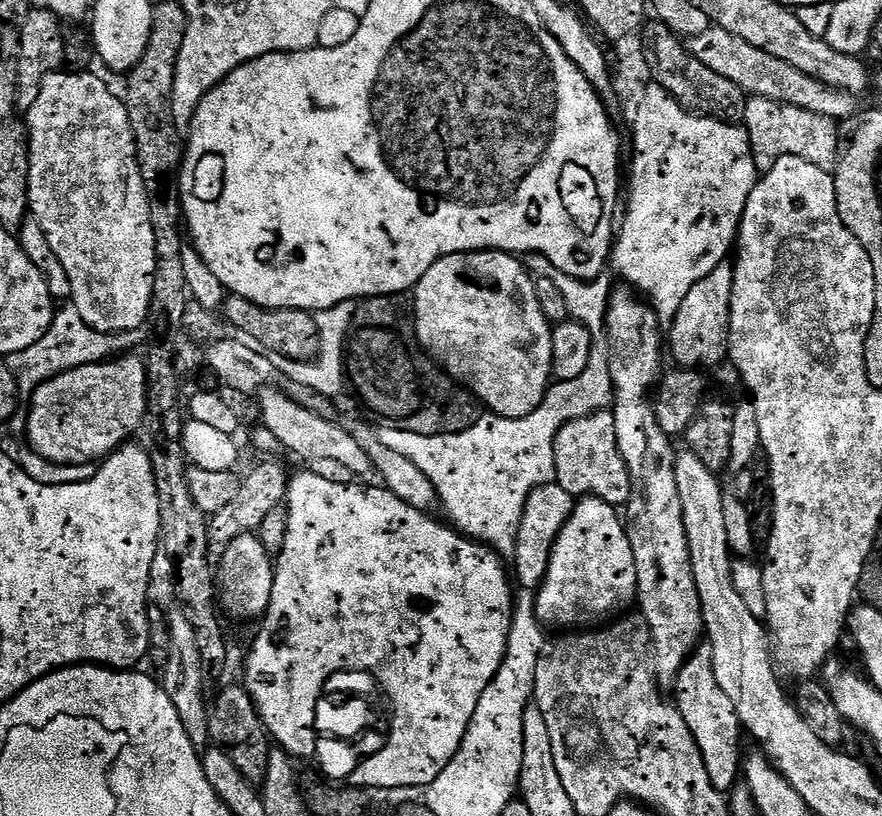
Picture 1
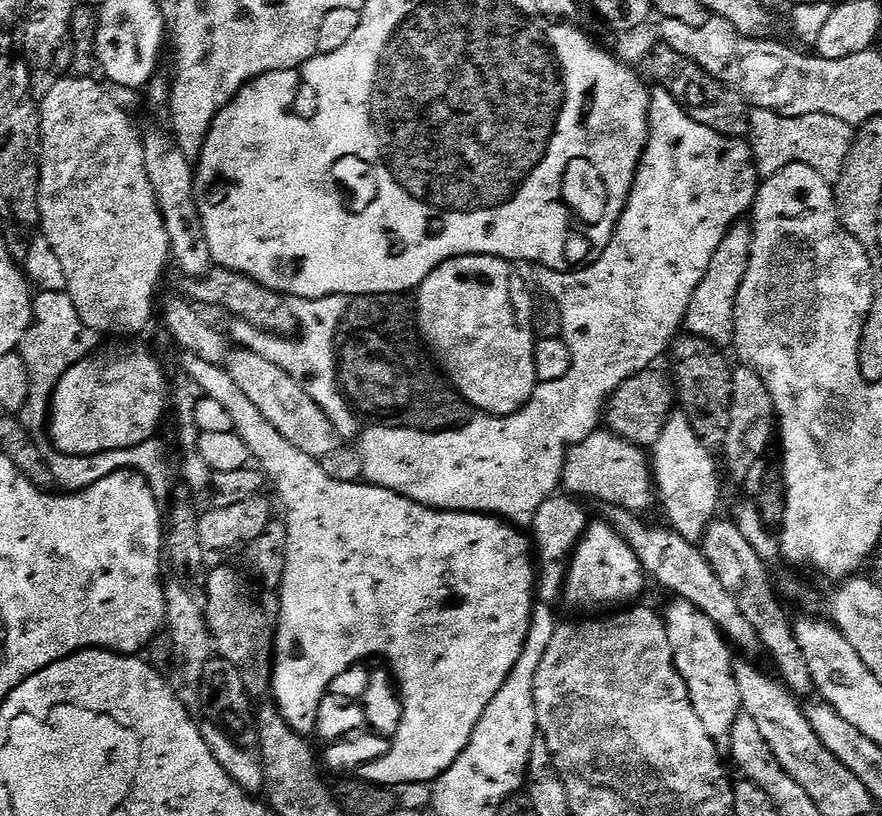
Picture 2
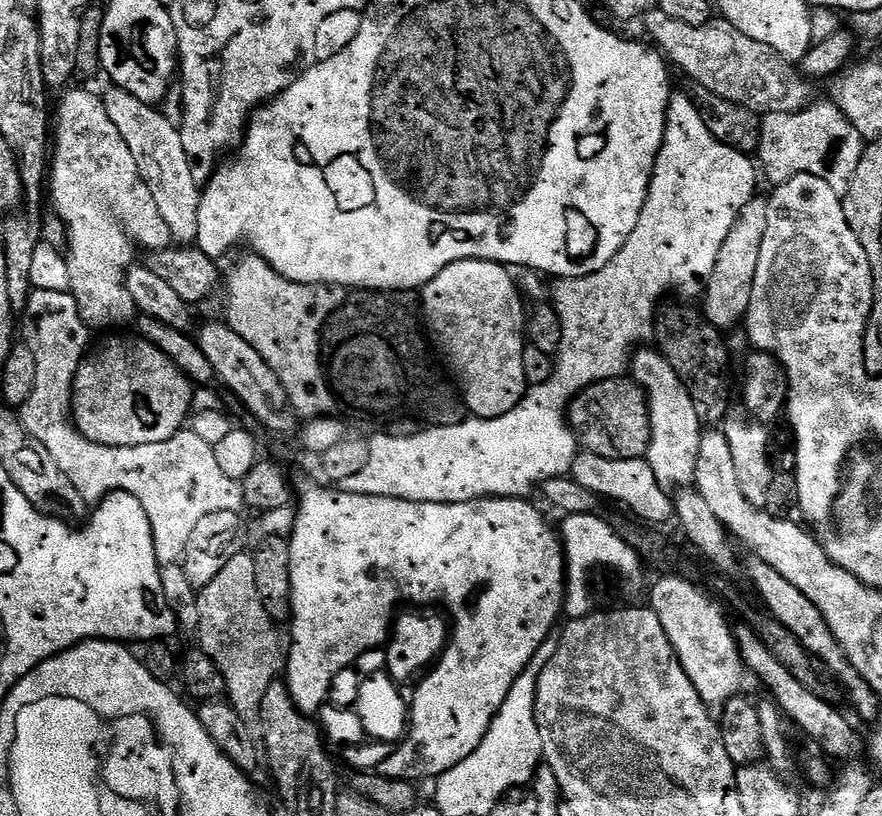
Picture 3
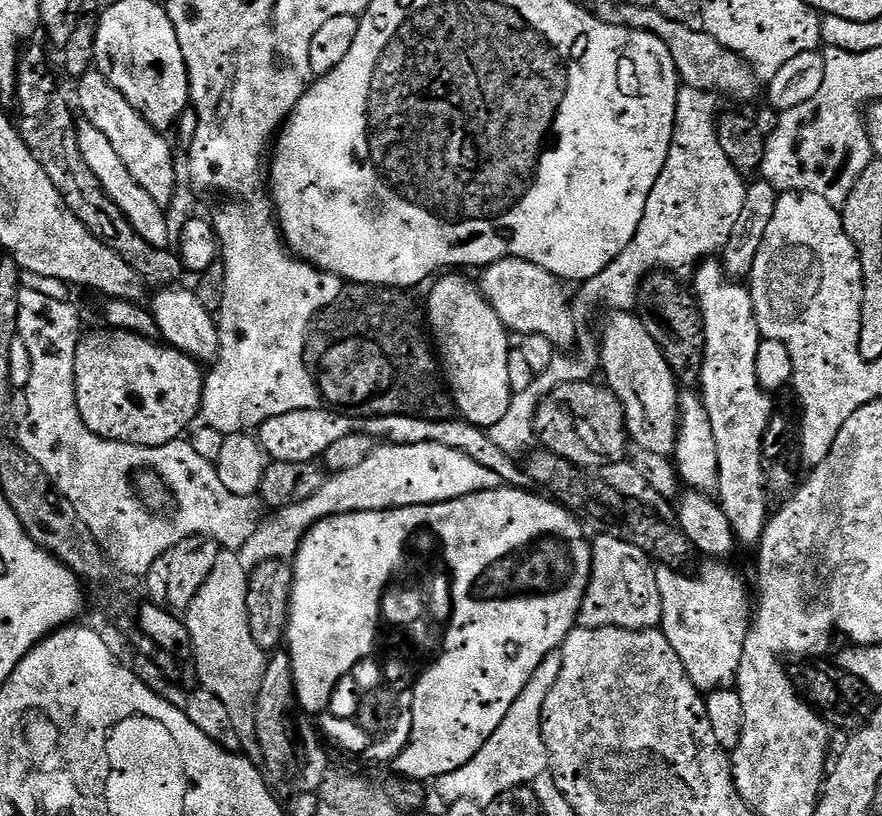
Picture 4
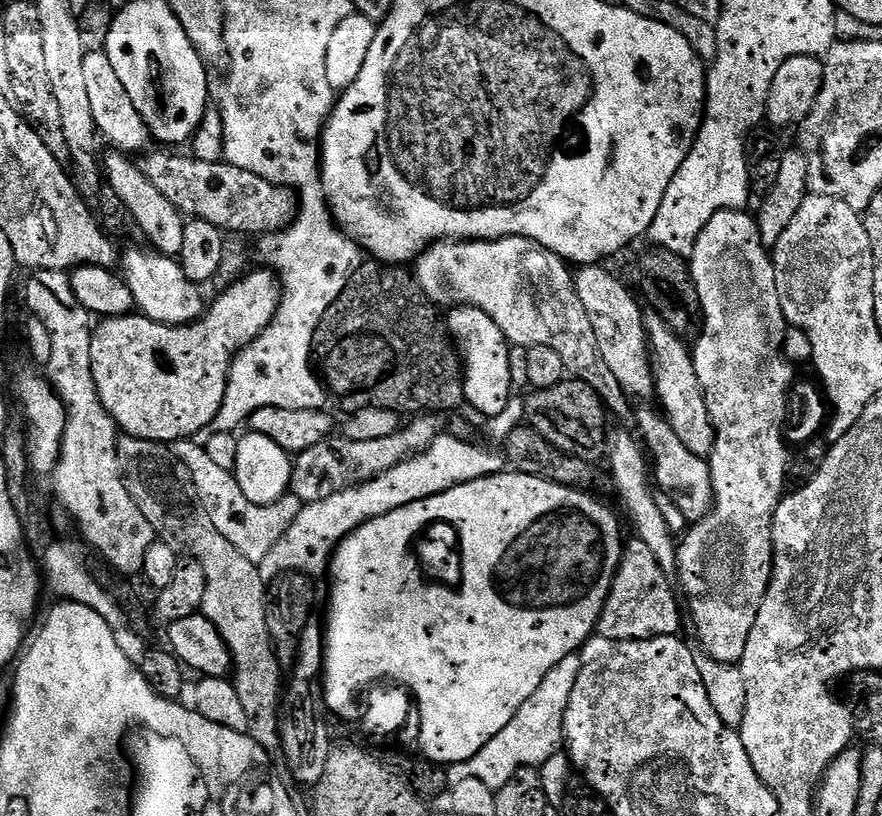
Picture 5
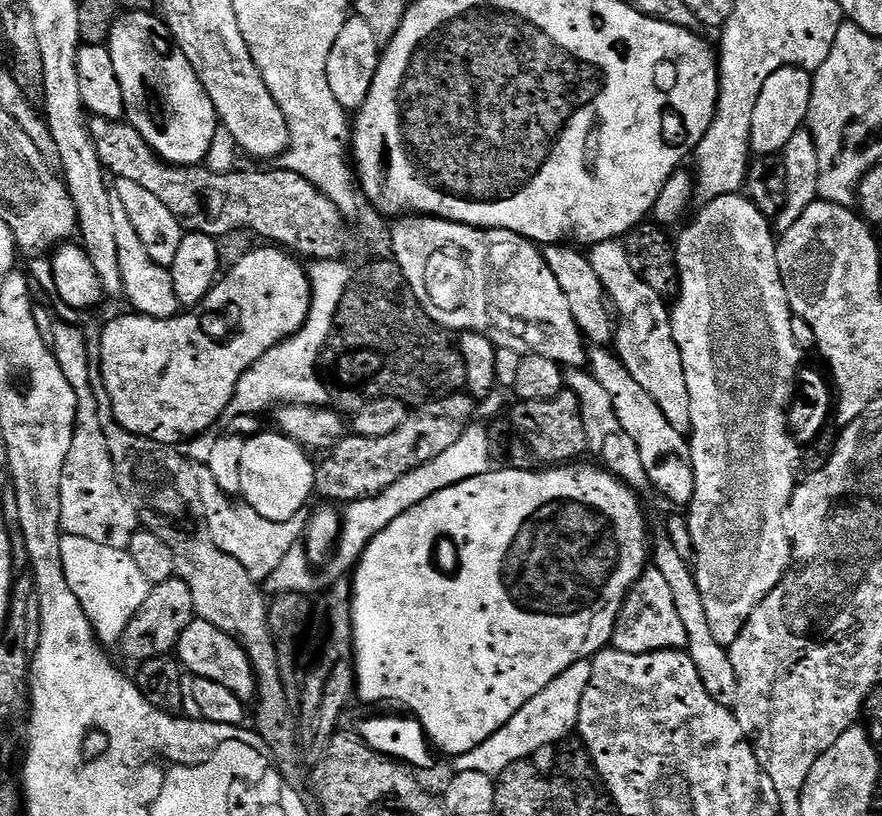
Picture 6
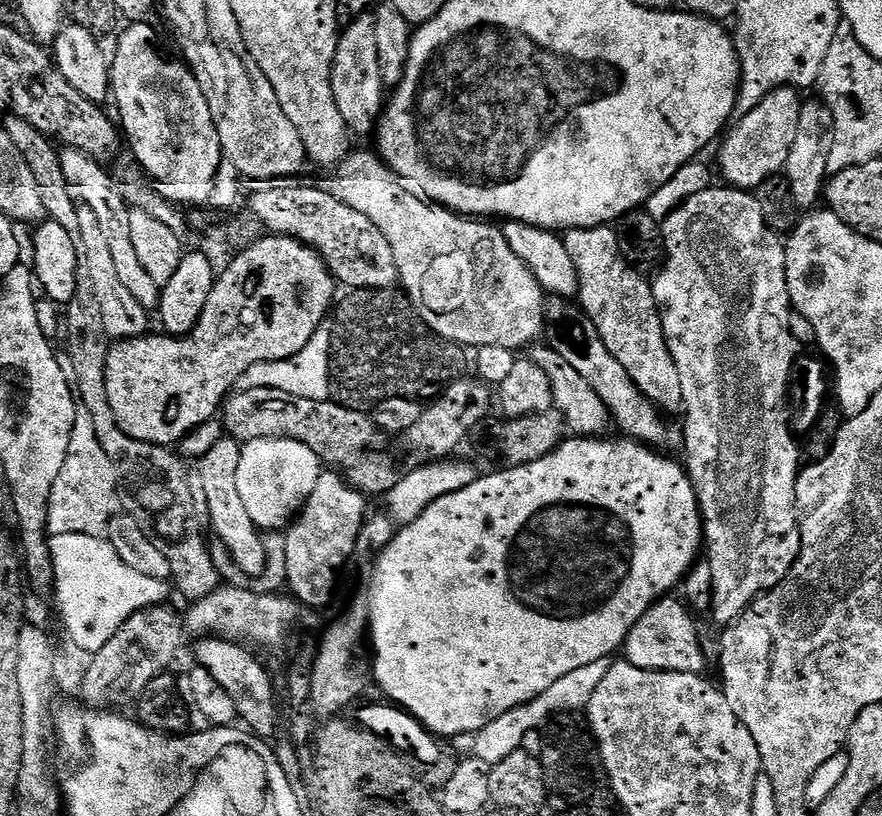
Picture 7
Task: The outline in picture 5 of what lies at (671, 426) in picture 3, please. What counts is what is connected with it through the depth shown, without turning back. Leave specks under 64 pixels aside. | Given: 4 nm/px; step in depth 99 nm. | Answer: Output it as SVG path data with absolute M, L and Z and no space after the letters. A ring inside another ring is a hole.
M604 266L581 267L575 273L574 281L578 298L586 310L586 318L590 318L590 326L594 328L598 350L602 358L606 358L606 366L614 373L614 378L618 378L629 397L651 397L656 391L656 384L652 381L648 334L644 330L644 316L639 306L620 285L619 278L611 276Z

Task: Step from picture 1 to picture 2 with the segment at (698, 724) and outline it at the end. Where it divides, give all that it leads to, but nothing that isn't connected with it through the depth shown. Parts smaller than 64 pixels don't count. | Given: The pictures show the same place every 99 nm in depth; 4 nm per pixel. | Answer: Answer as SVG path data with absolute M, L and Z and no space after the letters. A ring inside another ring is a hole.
M681 599L672 600L672 609L663 613L664 628L670 638L670 650L674 658L674 667L686 682L690 702L705 728L706 734L714 741L717 748L727 750L730 746L730 732L734 722L742 714L740 695L733 649L725 639L720 628L690 602Z

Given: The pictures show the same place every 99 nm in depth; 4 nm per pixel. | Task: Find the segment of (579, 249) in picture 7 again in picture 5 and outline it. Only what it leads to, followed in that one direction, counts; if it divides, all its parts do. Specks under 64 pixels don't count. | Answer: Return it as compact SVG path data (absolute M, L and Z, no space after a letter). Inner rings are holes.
M649 311L644 316L644 330L648 334L648 346L652 361L652 381L656 384L655 399L660 399L662 415L668 425L682 438L686 450L707 457L712 450L714 433L712 420L708 417L708 407L704 401L704 391L694 370L689 345L683 344L681 337L670 330L670 326L657 312Z

